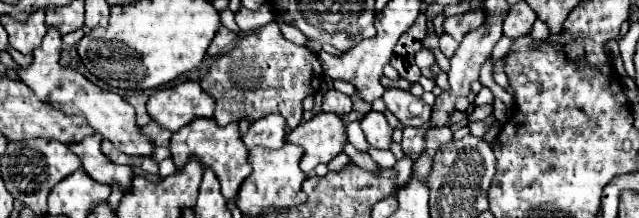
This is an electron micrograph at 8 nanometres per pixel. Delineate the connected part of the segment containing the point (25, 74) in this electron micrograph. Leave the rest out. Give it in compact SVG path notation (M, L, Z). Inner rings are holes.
M48 29L44 41L40 47L34 49L32 53L32 63L28 67L18 69L18 79L26 83L40 101L50 103L56 109L68 111L70 115L82 115L88 125L98 131L104 139L112 141L116 149L120 149L126 155L152 155L152 143L148 137L144 137L136 125L134 119L134 109L128 105L118 93L100 89L92 81L88 81L82 73L64 69L60 65L60 49L62 49L62 35L56 33L56 29ZM42 79L42 83L40 83Z

